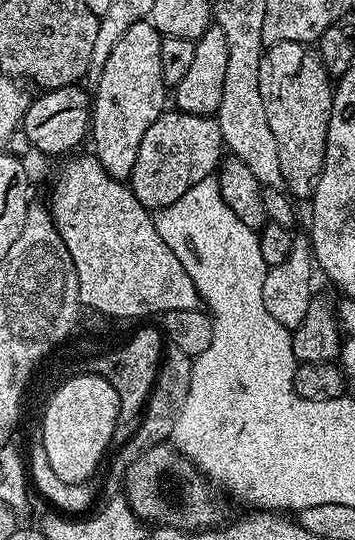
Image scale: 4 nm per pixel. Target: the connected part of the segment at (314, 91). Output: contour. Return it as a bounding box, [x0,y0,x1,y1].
[258,43,333,200]

